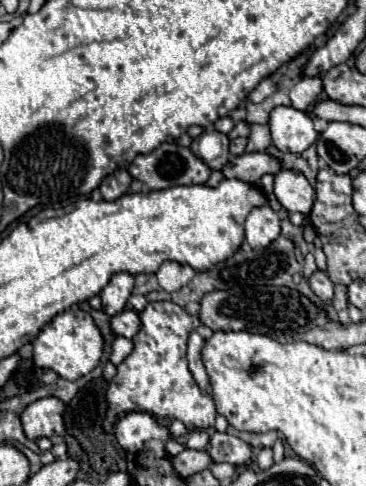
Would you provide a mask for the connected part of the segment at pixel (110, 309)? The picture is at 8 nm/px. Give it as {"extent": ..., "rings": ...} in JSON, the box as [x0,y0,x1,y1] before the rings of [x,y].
{"extent":[102,272,134,316],"rings":[[[118,272],[110,278],[110,282],[102,288],[102,310],[108,316],[116,316],[126,306],[126,300],[130,298],[134,288],[134,276],[128,272]]]}

